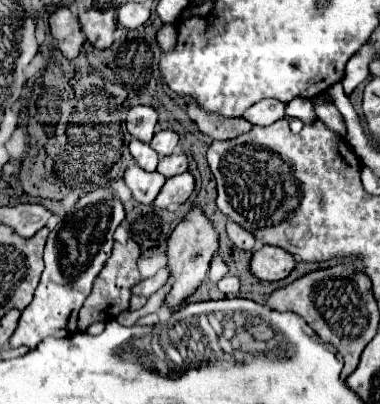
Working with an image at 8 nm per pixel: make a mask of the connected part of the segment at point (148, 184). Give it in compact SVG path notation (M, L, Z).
M130 164L126 168L122 180L130 188L132 198L136 202L140 202L140 204L150 204L158 196L160 188L166 182L166 178L162 174L158 174L158 172L144 172L136 164Z

